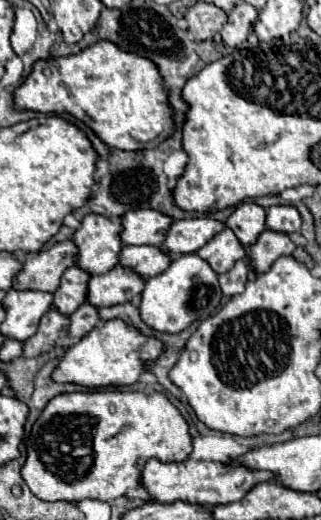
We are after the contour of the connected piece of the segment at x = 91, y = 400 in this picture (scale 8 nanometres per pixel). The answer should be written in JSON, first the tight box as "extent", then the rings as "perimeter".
{"extent":[20,391,192,501],"perimeter":[[[88,391],[64,393],[48,401],[26,439],[26,463],[20,469],[30,491],[44,501],[98,499],[112,501],[124,497],[130,487],[140,487],[144,463],[154,457],[162,463],[184,461],[192,451],[188,425],[180,411],[162,393],[124,393],[124,391]]]}

